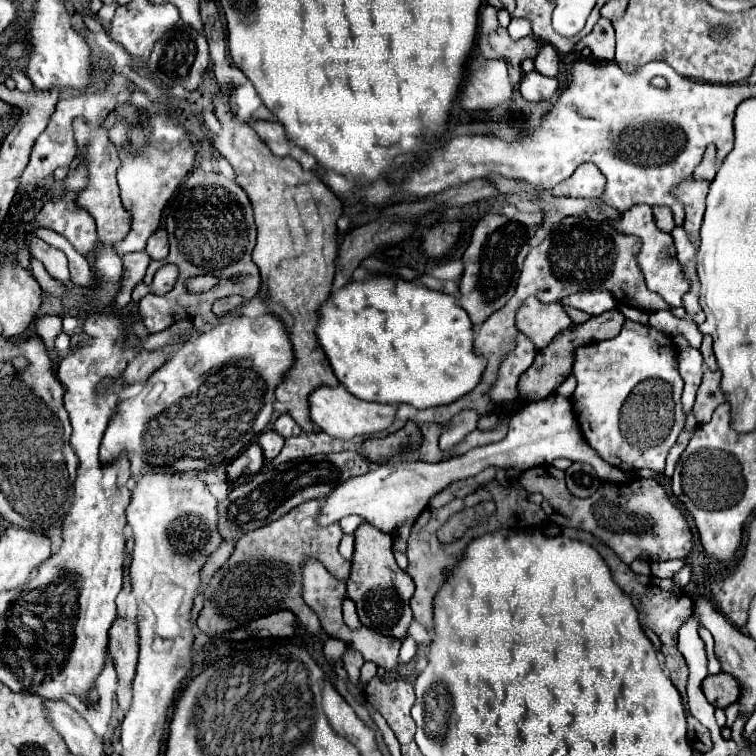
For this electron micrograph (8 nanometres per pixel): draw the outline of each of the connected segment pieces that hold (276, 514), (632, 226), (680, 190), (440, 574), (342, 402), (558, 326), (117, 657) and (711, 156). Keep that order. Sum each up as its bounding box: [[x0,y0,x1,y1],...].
[[218,449,370,541],[610,205,690,307],[670,177,708,247],[406,497,470,631],[310,385,396,439],[516,297,570,349],[108,617,138,685],[694,145,716,181]]

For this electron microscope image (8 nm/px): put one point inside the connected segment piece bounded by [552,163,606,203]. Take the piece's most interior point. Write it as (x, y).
(587, 181)

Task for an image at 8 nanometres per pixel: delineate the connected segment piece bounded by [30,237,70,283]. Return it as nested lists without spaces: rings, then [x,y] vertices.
[[[32,237],[30,239],[30,253],[44,263],[46,271],[58,279],[60,283],[70,283],[70,273],[68,273],[68,261],[66,261],[66,255],[60,251],[60,249],[54,249],[50,247],[48,243],[44,243],[42,239],[38,237]]]

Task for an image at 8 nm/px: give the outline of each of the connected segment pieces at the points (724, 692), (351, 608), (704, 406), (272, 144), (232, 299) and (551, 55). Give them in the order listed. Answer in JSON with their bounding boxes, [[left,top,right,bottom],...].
[[702,673,742,709],[342,597,360,627],[694,369,726,425],[252,121,292,157],[214,295,244,315],[534,43,558,77]]

